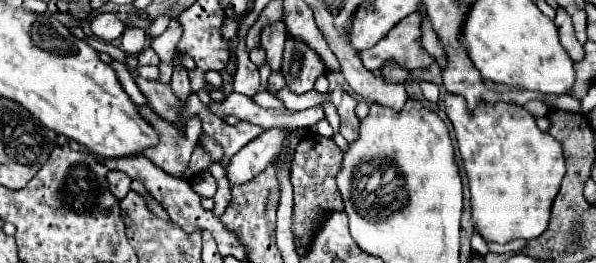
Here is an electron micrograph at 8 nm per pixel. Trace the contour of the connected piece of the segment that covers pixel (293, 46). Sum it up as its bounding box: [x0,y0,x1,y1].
[281,40,323,94]

